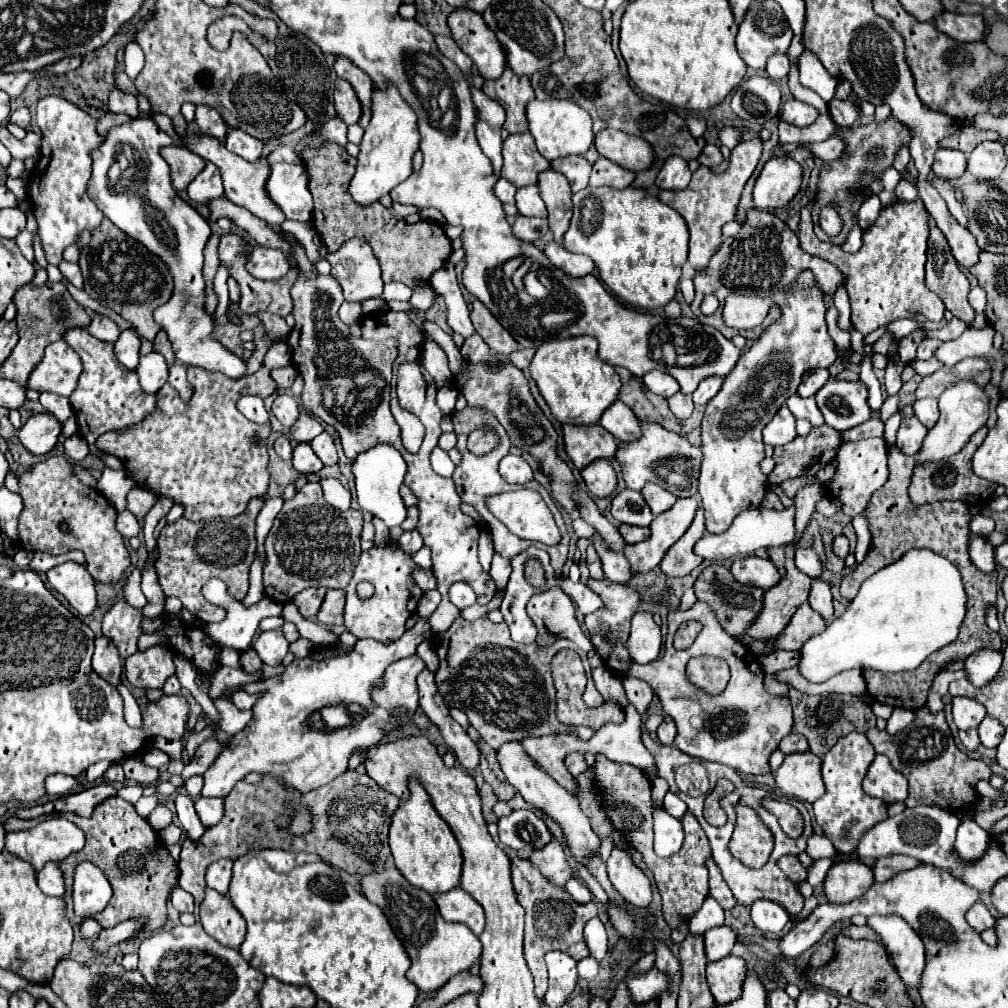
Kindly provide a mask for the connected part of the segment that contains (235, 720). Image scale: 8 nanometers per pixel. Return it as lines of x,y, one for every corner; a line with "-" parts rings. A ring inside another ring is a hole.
219,697
215,701
217,709
221,711
221,721
217,723
217,727
221,731
225,731
227,735
235,735
239,731
243,731
243,727
247,727
247,723
251,721
253,713
251,711
239,711
231,699
227,697

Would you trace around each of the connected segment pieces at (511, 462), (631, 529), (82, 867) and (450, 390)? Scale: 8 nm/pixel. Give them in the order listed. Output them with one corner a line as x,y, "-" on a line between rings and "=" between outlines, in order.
513,453
503,457
499,465
499,473
507,483
513,483
513,485
523,485
533,479
531,465
521,455
513,455
=
621,525
619,527
619,531
621,531
621,535
623,535
623,539
627,541
627,543
639,543
639,541
645,541
651,533
651,529
649,527
635,527
635,525
=
79,863
75,869
73,883
73,903
75,915
81,919
93,917
103,911
111,899
111,885
99,867
93,863
=
447,385
437,391
436,402
445,415
455,411
455,399
457,399
457,389
453,385

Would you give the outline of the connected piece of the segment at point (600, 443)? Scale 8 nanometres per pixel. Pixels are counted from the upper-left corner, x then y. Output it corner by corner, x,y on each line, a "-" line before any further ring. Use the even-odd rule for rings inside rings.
599,423
583,427
563,425
563,445
577,469
587,467
601,457
611,459
617,451
617,439

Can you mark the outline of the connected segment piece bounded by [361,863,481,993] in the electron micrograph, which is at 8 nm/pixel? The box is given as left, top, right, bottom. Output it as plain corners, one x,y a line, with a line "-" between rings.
387,863
381,873
369,873
361,877
361,889
365,897
379,905
387,915
395,935
407,949
411,957
411,967
407,979
413,981
421,991
435,993
443,987
453,975
471,969
481,955
481,943
477,935
467,929
463,923
447,923
439,915
439,909
429,893
419,887
411,887
409,881
395,869
393,863

